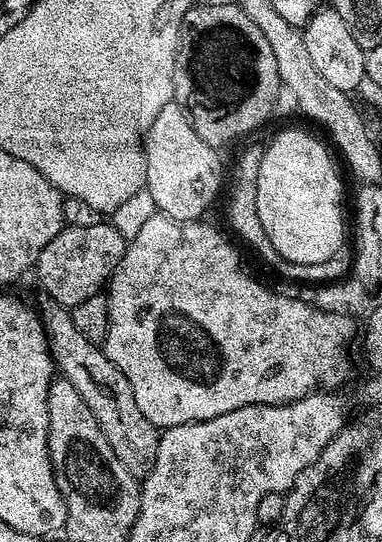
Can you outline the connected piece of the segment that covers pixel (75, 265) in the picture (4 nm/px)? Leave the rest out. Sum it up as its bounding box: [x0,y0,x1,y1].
[36,223,128,307]

